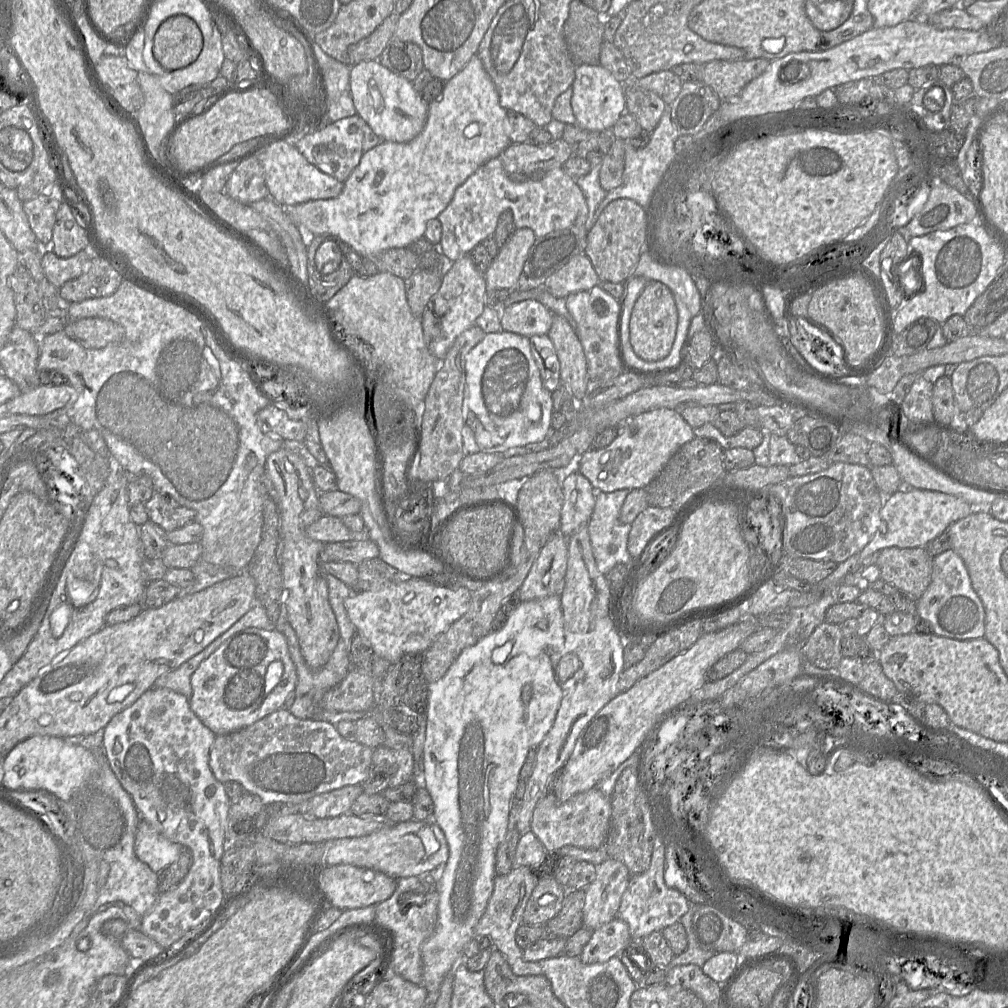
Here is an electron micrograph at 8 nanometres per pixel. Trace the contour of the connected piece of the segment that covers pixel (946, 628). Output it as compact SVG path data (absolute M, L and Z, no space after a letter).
M953 549L933 558L931 583L916 604L917 616L930 624L935 635L962 641L984 638L984 606L972 587L964 561Z

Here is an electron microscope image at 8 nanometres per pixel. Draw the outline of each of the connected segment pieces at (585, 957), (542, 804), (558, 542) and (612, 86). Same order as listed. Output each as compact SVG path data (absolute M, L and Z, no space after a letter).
M616 917L594 930L579 958L585 964L606 962L619 956L632 942L627 923Z
M598 788L578 793L564 802L560 802L550 792L536 806L529 830L535 834L548 853L555 853L564 846L594 850L604 845L610 828L610 820L610 796L605 795Z
M553 534L541 549L516 594L520 602L560 595L567 569L568 539Z
M600 64L576 66L571 88L571 106L576 124L581 128L595 131L610 130L626 112L624 85Z

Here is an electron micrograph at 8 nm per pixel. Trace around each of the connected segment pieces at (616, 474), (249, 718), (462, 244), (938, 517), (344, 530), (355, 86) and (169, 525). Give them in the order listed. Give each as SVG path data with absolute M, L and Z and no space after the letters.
M657 408L654 410L650 410L648 412L644 412L642 414L639 414L637 416L634 416L631 418L628 422L626 422L621 427L608 427L608 428L617 428L618 429L618 435L616 438L605 448L599 449L599 450L587 450L585 453L583 453L574 463L573 468L575 468L580 474L582 474L585 478L589 480L593 488L596 490L596 492L614 492L616 490L633 490L633 489L639 489L639 488L645 488L659 473L660 471L665 467L665 465L668 463L670 458L687 442L694 439L694 432L693 428L683 419L681 414L678 410L668 409L668 408Z
M247 628L228 638L201 662L191 677L189 703L192 711L216 736L230 734L284 708L287 699L294 694L297 679L296 667L283 633L277 629Z
M498 157L492 158L488 160L486 163L484 163L482 166L480 166L472 175L470 175L466 181L461 184L455 191L452 200L448 204L448 206L439 214L437 219L440 221L442 226L442 235L441 235L441 241L438 245L438 249L440 252L445 255L450 261L456 261L459 258L463 257L467 253L469 253L478 243L480 243L483 240L486 240L489 237L492 237L493 233L495 232L495 229L497 227L499 218L505 213L505 212L511 212L514 223L517 229L521 228L529 228L533 230L536 237L545 236L551 232L563 230L570 228L574 225L584 225L587 218L588 218L588 206L585 199L585 196L581 190L581 188L576 183L576 180L574 180L572 177L570 177L565 171L564 168L555 168L550 171L548 171L544 176L540 178L527 178L524 180L513 180L504 170L503 164L501 159Z
M898 489L885 496L880 511L880 525L869 543L859 553L858 567L862 570L865 560L873 553L885 548L924 548L925 545L940 536L954 522L971 514L971 504L951 494L924 489Z
M322 515L310 524L306 533L311 539L321 543L369 539L365 526L364 531L354 533L344 525L342 518L329 515Z
M378 60L363 61L350 67L350 88L359 115L382 141L405 143L423 130L428 105L422 100L412 82L385 68Z
M155 493L145 503L149 521L160 526L166 533L179 529L195 521L196 512L169 496Z

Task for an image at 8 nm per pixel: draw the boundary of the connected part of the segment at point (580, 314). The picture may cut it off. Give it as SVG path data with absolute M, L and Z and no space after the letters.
M600 284L589 290L568 295L566 306L576 322L576 335L586 358L587 371L591 381L610 381L624 371L633 369L623 363L619 335L621 301L606 293Z

